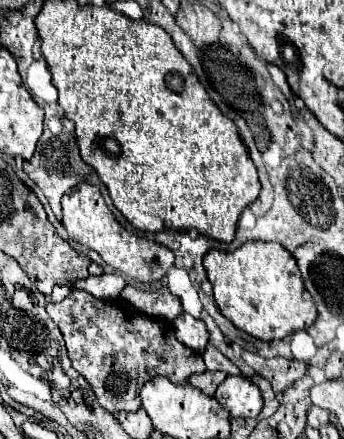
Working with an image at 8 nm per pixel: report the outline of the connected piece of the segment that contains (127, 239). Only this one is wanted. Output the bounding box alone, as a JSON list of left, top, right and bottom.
[61,183,173,283]

